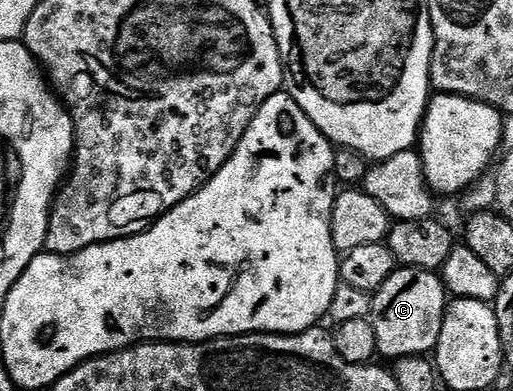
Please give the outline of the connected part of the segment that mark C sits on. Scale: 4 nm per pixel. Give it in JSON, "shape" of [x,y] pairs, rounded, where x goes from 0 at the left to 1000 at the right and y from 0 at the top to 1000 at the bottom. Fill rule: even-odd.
{"shape":[[[795,680],[772,685],[723,765],[723,826],[735,849],[735,890],[756,921],[842,903],[860,859],[860,829],[875,780],[871,739],[850,693]]]}

